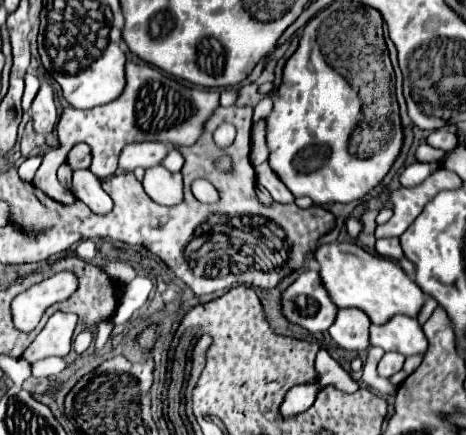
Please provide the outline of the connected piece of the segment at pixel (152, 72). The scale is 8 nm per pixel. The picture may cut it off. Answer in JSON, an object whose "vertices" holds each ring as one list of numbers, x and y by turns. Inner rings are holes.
{"vertices":[[126,62,126,90,114,102,90,108,90,110,64,108,60,122,56,126,58,136,60,136,60,146,44,154,44,162,36,172,34,184,40,190,44,190,50,198,54,198,56,202,70,204,72,194,68,194,68,190,58,182,56,170,60,164,66,162,68,150,78,142,86,142,90,146,92,163,89,170,100,180,112,176,118,170,118,154,122,146,130,142,160,140,172,146,194,144,204,130,206,118,218,108,220,92,196,88,190,84,186,86,186,84,188,82,178,80,174,76,166,76,154,66],[138,114,140,114,140,126,138,126]]}

